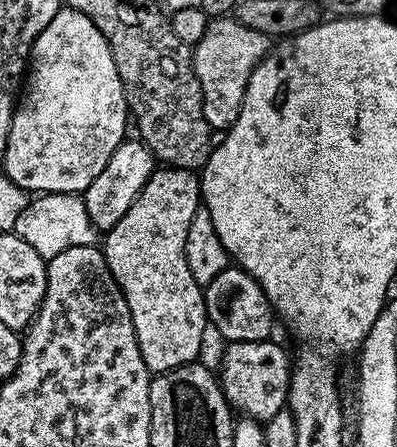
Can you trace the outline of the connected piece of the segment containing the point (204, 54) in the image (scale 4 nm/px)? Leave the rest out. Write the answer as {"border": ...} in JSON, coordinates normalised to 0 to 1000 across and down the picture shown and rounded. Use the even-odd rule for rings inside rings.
{"border":[[[594,38],[539,40],[521,74],[484,107],[486,161],[511,208],[511,262],[539,295],[564,298],[602,262],[622,181],[683,112],[683,87],[605,51]]]}

